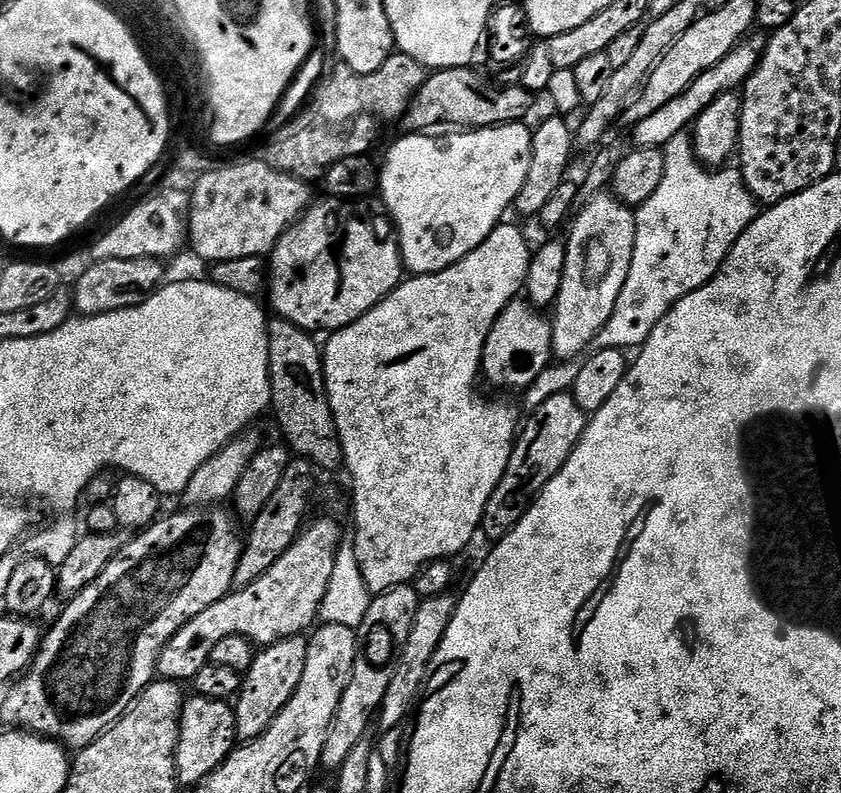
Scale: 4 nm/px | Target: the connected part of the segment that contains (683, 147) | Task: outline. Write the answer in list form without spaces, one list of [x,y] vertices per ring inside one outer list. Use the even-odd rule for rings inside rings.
[[[687,131],[674,134],[674,138],[664,144],[662,151],[666,162],[662,183],[650,198],[646,198],[644,204],[635,209],[636,241],[630,274],[626,278],[626,286],[622,286],[622,294],[618,294],[618,306],[614,306],[610,322],[606,322],[604,329],[596,336],[597,349],[636,350],[643,346],[650,338],[654,326],[662,322],[662,318],[676,303],[686,298],[686,294],[706,286],[706,282],[718,274],[734,242],[742,238],[744,231],[756,221],[758,215],[758,201],[744,181],[744,175],[732,166],[713,170],[701,164]]]

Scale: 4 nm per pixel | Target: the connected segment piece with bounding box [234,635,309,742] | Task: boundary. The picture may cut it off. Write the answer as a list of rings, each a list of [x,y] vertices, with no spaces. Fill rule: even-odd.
[[[307,635],[291,636],[277,644],[261,647],[253,655],[252,665],[243,673],[244,685],[235,697],[236,735],[241,741],[256,740],[274,722],[274,718],[290,702],[302,682],[308,662]]]

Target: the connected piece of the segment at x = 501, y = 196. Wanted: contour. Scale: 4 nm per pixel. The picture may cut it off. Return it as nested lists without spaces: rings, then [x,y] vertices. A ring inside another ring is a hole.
[[[527,123],[519,124],[497,124],[494,128],[473,128],[471,130],[453,131],[453,136],[440,136],[436,134],[404,134],[401,140],[393,146],[385,158],[382,160],[382,171],[378,185],[379,195],[382,203],[388,208],[389,213],[395,223],[397,233],[400,238],[400,256],[404,259],[404,267],[409,273],[418,276],[429,276],[435,272],[446,270],[451,264],[457,264],[466,254],[470,254],[478,245],[496,229],[497,224],[505,219],[504,211],[511,209],[516,202],[516,196],[522,190],[526,182],[526,174],[530,170],[532,162],[532,133],[531,127],[527,128]]]

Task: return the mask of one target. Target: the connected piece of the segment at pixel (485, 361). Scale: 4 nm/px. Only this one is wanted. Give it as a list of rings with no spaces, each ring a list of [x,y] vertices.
[[[517,298],[498,314],[494,326],[484,343],[482,354],[483,379],[492,384],[521,384],[526,390],[553,363],[552,321],[527,298]]]

